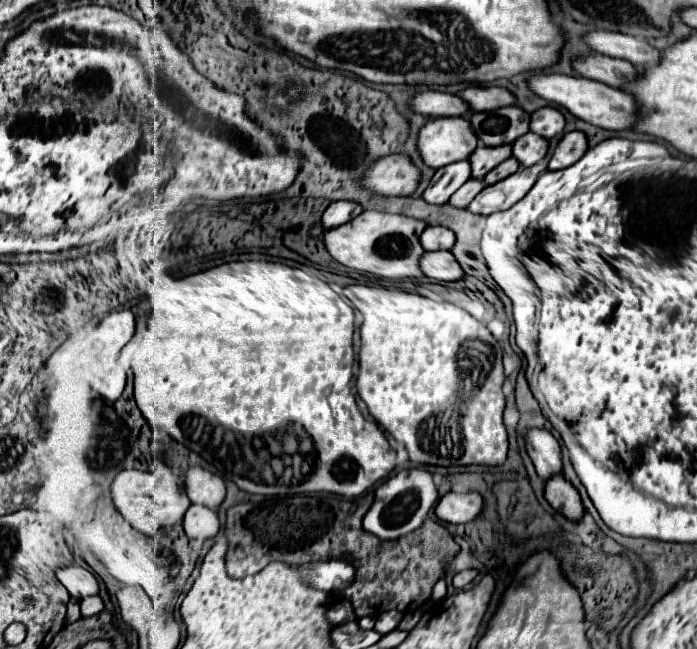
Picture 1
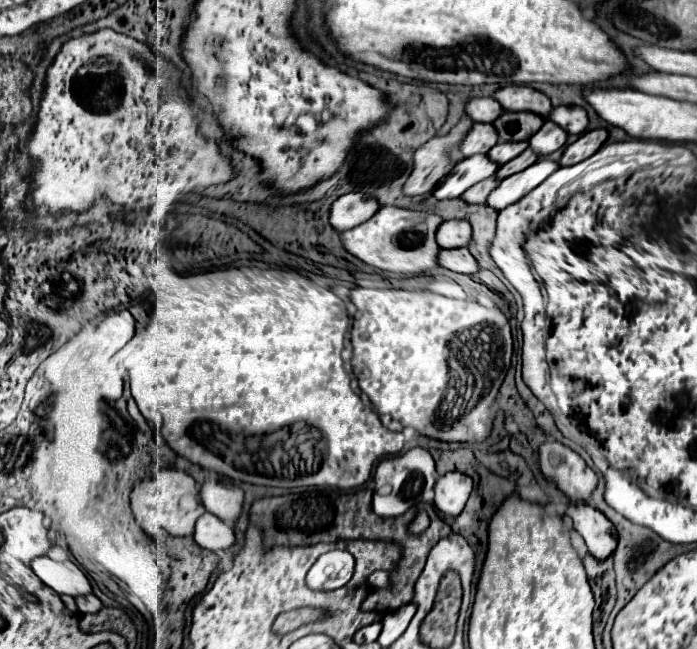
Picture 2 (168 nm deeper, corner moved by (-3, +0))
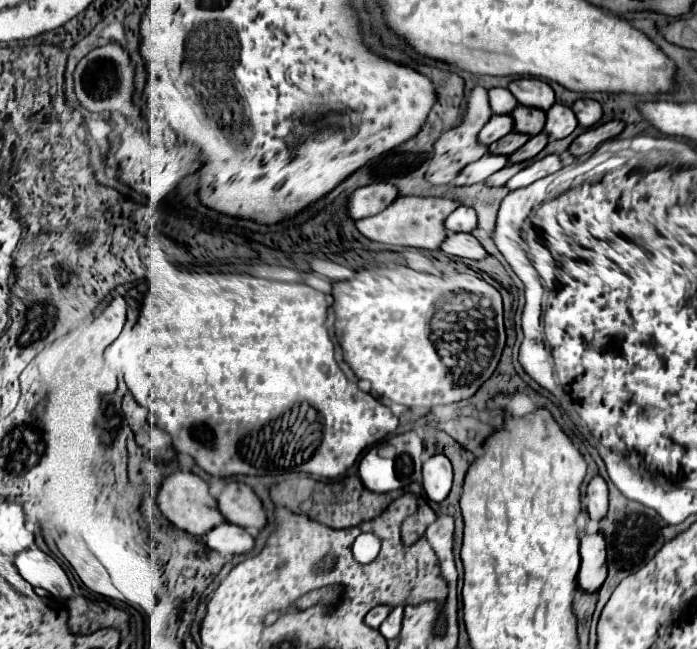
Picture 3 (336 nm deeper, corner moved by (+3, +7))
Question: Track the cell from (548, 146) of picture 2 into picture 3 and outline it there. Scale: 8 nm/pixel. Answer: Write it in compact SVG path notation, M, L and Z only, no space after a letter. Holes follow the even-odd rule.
M554 104L548 112L546 112L546 124L544 124L544 132L550 138L566 138L574 128L578 126L574 112L568 106L562 104Z

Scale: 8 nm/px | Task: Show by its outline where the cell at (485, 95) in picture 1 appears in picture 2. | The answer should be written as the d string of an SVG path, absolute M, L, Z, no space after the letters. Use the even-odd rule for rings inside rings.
M530 85L502 87L494 93L494 99L498 99L506 111L530 111L540 117L548 117L552 111L550 97L532 89Z

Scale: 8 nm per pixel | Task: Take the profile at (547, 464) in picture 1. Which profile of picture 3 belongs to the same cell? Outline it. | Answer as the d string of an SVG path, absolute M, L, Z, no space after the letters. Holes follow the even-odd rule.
M594 476L586 488L586 510L594 522L602 520L608 510L608 488L602 476Z

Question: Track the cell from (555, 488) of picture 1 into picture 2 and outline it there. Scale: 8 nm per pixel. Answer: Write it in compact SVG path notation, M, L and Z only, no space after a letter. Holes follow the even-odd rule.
M570 505L568 517L574 523L574 529L582 535L588 553L604 561L608 559L616 549L616 531L614 525L592 505Z

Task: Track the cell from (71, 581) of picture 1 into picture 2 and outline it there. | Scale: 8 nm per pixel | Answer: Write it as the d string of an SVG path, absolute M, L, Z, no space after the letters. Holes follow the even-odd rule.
M38 557L34 563L30 563L34 575L42 579L50 589L54 589L58 595L88 595L92 591L88 577L82 573L80 567L76 567L72 561L52 561L48 557Z

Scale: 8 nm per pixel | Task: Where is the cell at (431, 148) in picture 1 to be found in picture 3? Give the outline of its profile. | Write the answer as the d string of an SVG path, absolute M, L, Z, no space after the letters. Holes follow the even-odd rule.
M504 114L504 116L492 116L482 126L482 130L478 132L478 142L484 144L484 146L490 146L492 142L500 140L508 132L512 132L512 118L508 114Z

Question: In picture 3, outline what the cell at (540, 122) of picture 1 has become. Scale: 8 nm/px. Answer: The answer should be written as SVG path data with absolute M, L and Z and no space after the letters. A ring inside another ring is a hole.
M580 98L572 104L572 112L576 114L576 120L582 128L590 128L594 126L600 118L602 118L602 108L596 100L590 98Z

